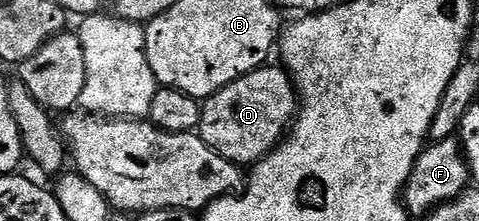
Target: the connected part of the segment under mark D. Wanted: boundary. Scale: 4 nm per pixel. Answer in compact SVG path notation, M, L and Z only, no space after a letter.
M271 67L253 70L202 101L197 135L229 162L254 166L263 160L279 146L297 115L297 97L291 77L282 67Z

